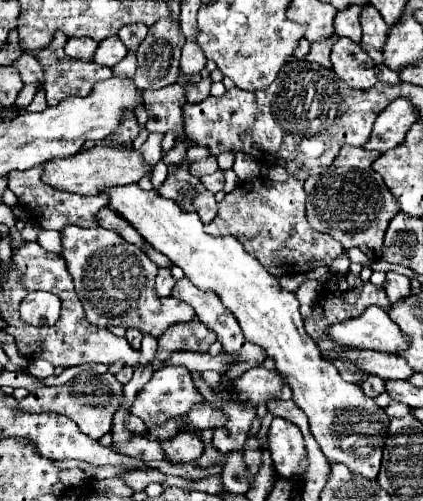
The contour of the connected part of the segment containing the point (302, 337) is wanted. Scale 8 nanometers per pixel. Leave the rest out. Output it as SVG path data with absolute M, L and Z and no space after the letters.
M136 184L116 186L106 192L110 196L110 208L126 218L152 248L180 266L194 286L216 292L224 306L236 316L246 340L264 348L266 356L274 360L276 370L292 390L294 404L308 416L310 432L320 444L328 464L334 466L340 462L348 466L352 474L374 482L380 472L388 416L358 384L346 382L338 374L338 368L320 356L318 346L310 342L304 330L296 292L284 290L278 278L268 274L234 236L206 234L198 214L180 210L176 202L156 192L144 192Z

